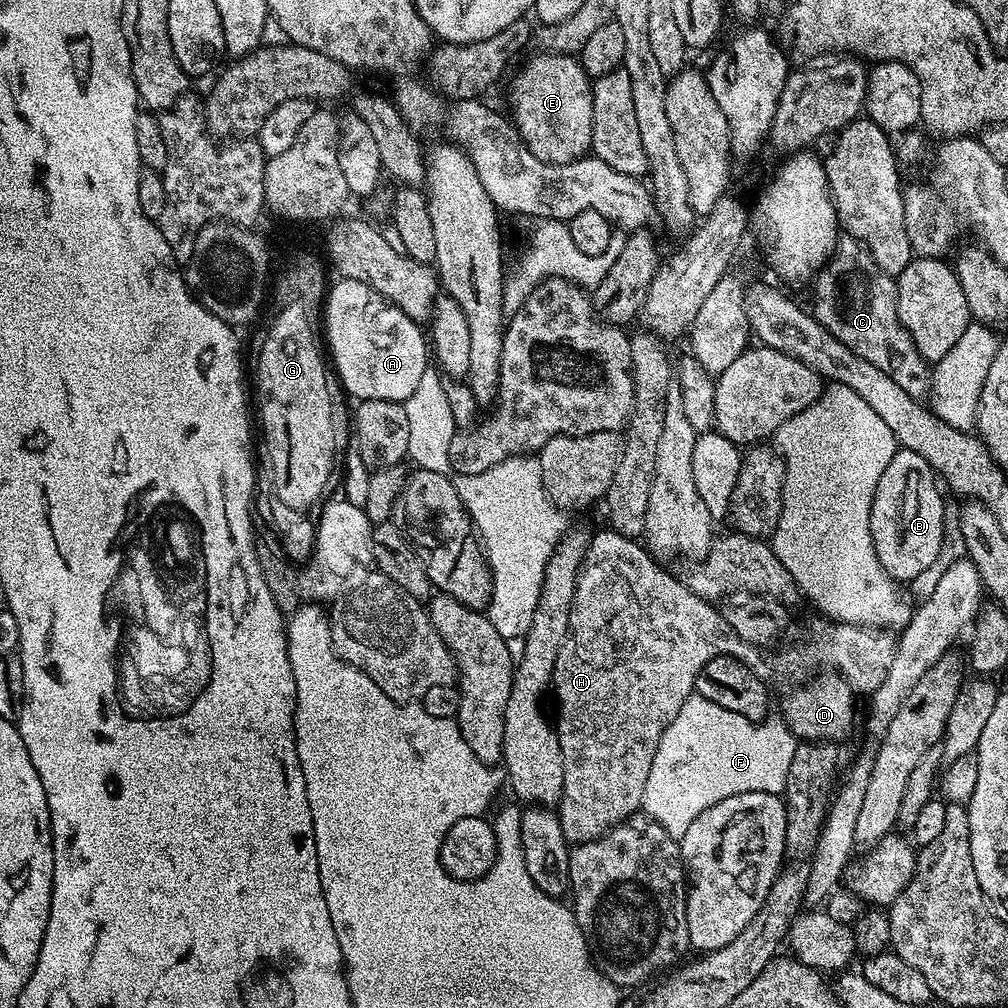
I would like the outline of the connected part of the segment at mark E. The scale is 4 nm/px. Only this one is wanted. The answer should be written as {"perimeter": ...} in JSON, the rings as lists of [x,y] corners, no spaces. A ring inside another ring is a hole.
{"perimeter":[[[536,54],[513,82],[514,125],[520,140],[544,163],[568,164],[589,155],[592,146],[592,85],[579,59]]]}

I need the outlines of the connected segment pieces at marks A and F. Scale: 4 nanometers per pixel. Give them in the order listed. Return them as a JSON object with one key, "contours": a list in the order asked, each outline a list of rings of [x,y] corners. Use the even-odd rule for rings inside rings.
{"contours":[[[[343,278],[337,281],[327,293],[322,320],[328,327],[332,360],[345,390],[356,396],[357,401],[405,402],[418,389],[423,372],[430,366],[429,341],[420,334],[419,325],[384,299],[371,284]]],[[[697,694],[689,696],[682,710],[678,710],[674,722],[666,726],[654,754],[654,766],[650,766],[650,778],[646,778],[643,811],[648,811],[647,815],[661,824],[666,834],[679,838],[690,830],[690,822],[694,822],[702,810],[726,798],[743,792],[783,793],[787,770],[798,740],[783,723],[768,723],[748,720]]]]}

